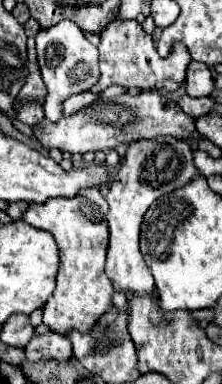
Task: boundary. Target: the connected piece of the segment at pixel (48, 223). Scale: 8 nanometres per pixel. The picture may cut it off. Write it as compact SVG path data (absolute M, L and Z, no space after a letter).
M97 187L81 189L73 199L59 197L49 199L43 205L33 203L23 211L23 221L49 231L59 249L57 285L43 307L43 323L57 333L67 333L69 329L89 331L99 315L111 307L111 295L115 289L103 271L109 239L107 211L107 201Z

